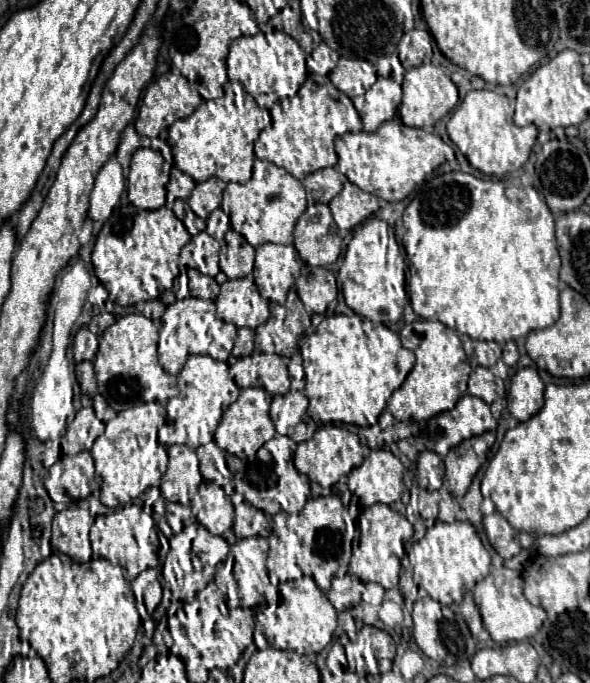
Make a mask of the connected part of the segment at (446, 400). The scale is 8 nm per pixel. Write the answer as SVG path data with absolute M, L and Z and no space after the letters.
M417 319L407 323L399 335L403 347L413 351L417 361L403 385L387 401L387 409L393 413L393 417L403 423L423 421L455 407L455 403L465 395L467 379L471 375L471 365L457 333L439 321Z

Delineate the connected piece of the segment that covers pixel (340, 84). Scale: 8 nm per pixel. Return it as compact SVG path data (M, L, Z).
M341 57L337 67L331 71L333 85L351 99L357 95L363 95L376 80L375 67L362 59Z

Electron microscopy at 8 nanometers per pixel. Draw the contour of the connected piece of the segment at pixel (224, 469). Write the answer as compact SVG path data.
M213 441L207 445L201 445L197 449L197 457L199 457L199 467L201 467L203 479L213 481L219 487L225 487L233 481L233 474L228 468L226 453L223 449L219 449Z

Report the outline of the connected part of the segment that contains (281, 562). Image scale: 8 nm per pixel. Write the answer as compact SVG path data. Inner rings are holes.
M317 497L317 499L309 499L309 501L305 503L305 507L303 507L303 511L299 511L299 513L295 513L295 515L289 515L289 513L285 513L285 511L280 510L280 512L273 517L273 522L272 522L273 529L270 536L268 537L270 549L267 555L268 557L266 561L266 566L267 566L270 582L273 584L273 586L275 585L275 587L269 587L269 593L267 593L267 601L263 601L262 604L264 604L264 602L275 603L275 601L279 599L279 593L277 593L277 586L279 585L279 583L299 579L303 576L310 576L313 579L315 579L315 583L319 585L319 589L321 591L329 591L329 589L323 589L323 587L331 587L332 579L333 577L335 577L335 573L337 573L337 569L339 569L339 565L341 565L341 557L349 559L352 555L352 553L349 553L350 552L349 550L351 550L352 547L349 547L349 545L347 545L347 547L343 547L343 535L345 535L345 531L346 531L345 529L347 529L347 532L349 532L348 531L349 527L345 526L345 522L344 522L344 520L346 520L347 518L348 518L347 508L343 505L339 497Z

